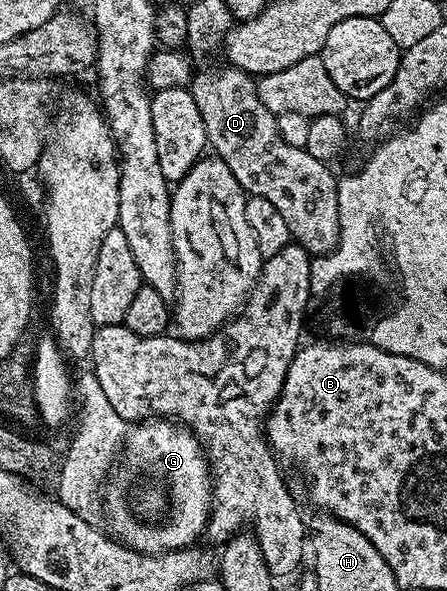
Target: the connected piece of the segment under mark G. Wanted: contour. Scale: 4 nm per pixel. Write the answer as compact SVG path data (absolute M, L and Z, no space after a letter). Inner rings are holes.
M142 420L135 428L127 429L126 438L123 442L120 453L116 458L116 465L109 471L104 482L104 508L106 504L106 522L109 533L123 546L130 550L135 550L141 554L167 554L169 550L183 550L185 546L193 546L199 541L198 537L203 537L206 523L210 521L210 504L212 501L212 479L210 477L210 467L206 461L206 455L198 442L198 437L189 428L179 424L174 420Z

